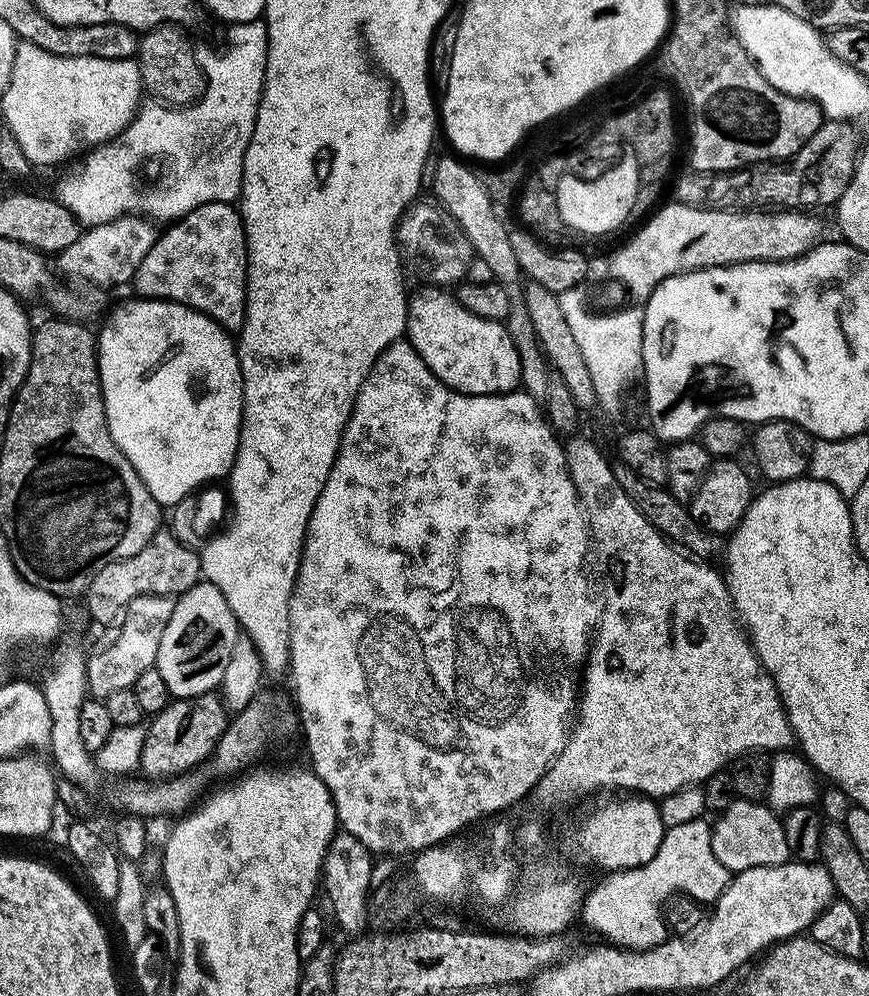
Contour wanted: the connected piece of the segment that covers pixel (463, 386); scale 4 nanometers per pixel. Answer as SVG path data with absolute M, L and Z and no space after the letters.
M436 286L421 287L421 292L417 296L413 295L408 301L408 327L406 329L406 338L418 350L418 354L430 366L430 370L443 382L447 388L453 388L455 392L463 392L466 396L499 396L502 392L511 392L520 384L520 360L518 350L511 341L510 334L505 325L498 320L487 320L478 314L470 314L470 310L463 308L461 304L456 303L451 295L443 296L441 289Z

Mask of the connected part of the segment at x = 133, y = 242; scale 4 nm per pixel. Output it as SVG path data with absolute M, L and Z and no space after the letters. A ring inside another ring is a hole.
M136 212L120 216L109 223L91 225L70 246L59 251L58 266L70 275L79 275L98 286L127 285L150 252L150 247L154 246L159 233L158 228Z

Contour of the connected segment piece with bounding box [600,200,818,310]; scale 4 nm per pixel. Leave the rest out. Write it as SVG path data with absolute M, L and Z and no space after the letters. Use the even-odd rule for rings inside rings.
M670 200L668 204L663 204L657 207L655 211L651 213L637 227L635 230L636 237L617 254L612 260L612 265L608 268L608 276L612 280L608 280L600 288L600 296L609 304L609 309L617 310L622 309L629 302L646 302L652 296L652 291L659 286L663 280L670 278L671 276L680 276L683 272L697 272L698 269L704 268L725 268L731 264L745 264L746 262L758 262L759 260L792 260L795 256L802 256L809 248L813 247L817 243L818 237L816 237L816 224L811 220L811 215L805 214L800 210L735 210L735 209L723 209L723 208L698 208L692 206L686 206L685 203L678 203L675 200Z

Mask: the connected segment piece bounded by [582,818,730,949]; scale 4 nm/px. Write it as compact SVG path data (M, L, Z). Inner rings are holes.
M697 818L692 821L682 822L678 826L667 829L662 838L662 842L658 846L658 852L654 854L654 858L650 858L650 862L646 862L637 868L622 868L619 870L612 870L607 873L608 877L597 886L593 892L589 891L584 897L582 905L582 920L585 920L590 927L596 932L601 932L603 939L610 945L617 945L623 949L646 949L652 948L656 944L662 943L673 935L674 930L688 929L694 923L692 911L696 908L696 900L708 900L708 902L715 902L720 895L722 895L724 888L727 886L730 879L730 873L726 866L722 866L722 862L718 862L718 858L714 858L712 853L712 841L710 839L710 824L704 818Z

